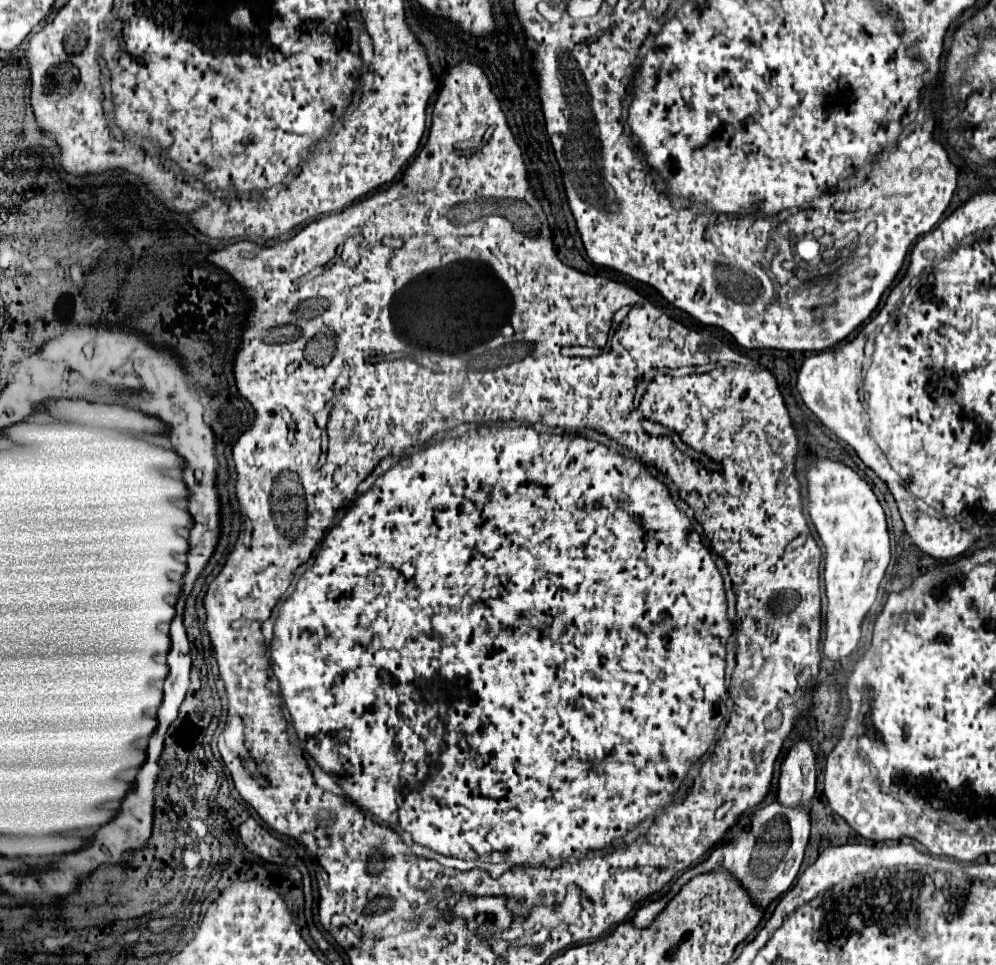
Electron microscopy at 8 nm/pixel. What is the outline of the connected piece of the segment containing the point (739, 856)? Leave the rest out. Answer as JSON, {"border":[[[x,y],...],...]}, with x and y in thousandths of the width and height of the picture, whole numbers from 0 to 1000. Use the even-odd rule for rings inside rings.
{"border":[[[777,827],[771,835],[767,835],[765,839],[759,839],[753,846],[753,858],[743,862],[743,864],[735,864],[731,868],[731,873],[725,873],[719,881],[715,881],[715,885],[705,891],[703,895],[699,895],[697,899],[691,899],[675,918],[669,926],[665,926],[663,931],[643,939],[637,947],[637,958],[641,962],[649,962],[657,949],[671,937],[671,933],[681,924],[681,920],[691,914],[693,910],[697,910],[699,906],[707,906],[719,899],[729,899],[733,902],[747,920],[751,920],[751,924],[759,931],[759,935],[763,939],[771,939],[775,933],[779,933],[783,926],[787,926],[805,895],[805,887],[811,875],[811,866],[813,866],[813,844],[809,837],[799,835],[799,837],[789,837],[781,831],[781,827]]]}

